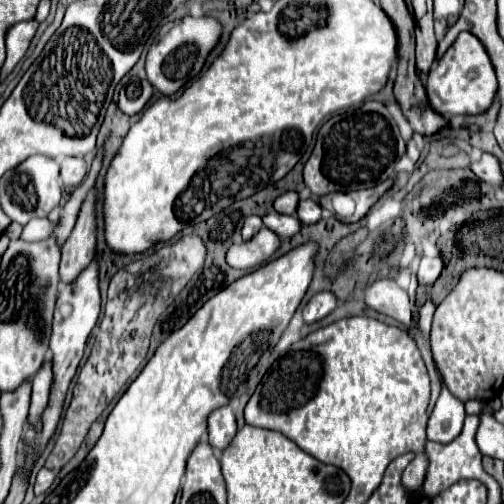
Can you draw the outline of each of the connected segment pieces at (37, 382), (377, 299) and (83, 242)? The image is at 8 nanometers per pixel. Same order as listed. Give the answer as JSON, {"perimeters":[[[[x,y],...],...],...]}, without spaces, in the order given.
{"perimeters":[[[[50,361],[42,365],[42,369],[34,375],[32,381],[32,403],[30,403],[30,423],[38,427],[38,417],[48,405],[48,393],[50,393],[50,383],[52,383],[52,367]]],[[[394,279],[374,281],[366,291],[366,305],[400,321],[412,333],[412,311],[408,293]]],[[[94,191],[88,193],[76,227],[70,239],[62,247],[62,261],[60,261],[60,281],[74,283],[76,277],[92,263],[96,249],[96,221],[94,221]]]]}

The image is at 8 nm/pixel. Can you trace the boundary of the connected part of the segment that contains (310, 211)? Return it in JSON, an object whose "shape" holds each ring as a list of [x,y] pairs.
{"shape":[[[304,199],[300,201],[300,211],[298,211],[298,217],[304,225],[310,225],[310,223],[318,223],[322,219],[322,207],[314,201],[314,199]]]}

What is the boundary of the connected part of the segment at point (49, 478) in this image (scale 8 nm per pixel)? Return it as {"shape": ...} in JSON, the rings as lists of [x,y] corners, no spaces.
{"shape":[[[42,467],[40,471],[38,471],[38,475],[36,475],[36,483],[34,483],[34,493],[36,495],[42,495],[52,483],[54,483],[54,479],[56,479],[56,475],[54,475],[54,471],[50,471],[50,469],[46,469],[46,467]]]}

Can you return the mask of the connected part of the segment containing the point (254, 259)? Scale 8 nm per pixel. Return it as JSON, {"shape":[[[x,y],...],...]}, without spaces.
{"shape":[[[262,227],[250,241],[232,245],[228,249],[228,265],[236,269],[256,269],[260,265],[266,265],[272,255],[280,247],[280,237],[272,233],[268,227]]]}

